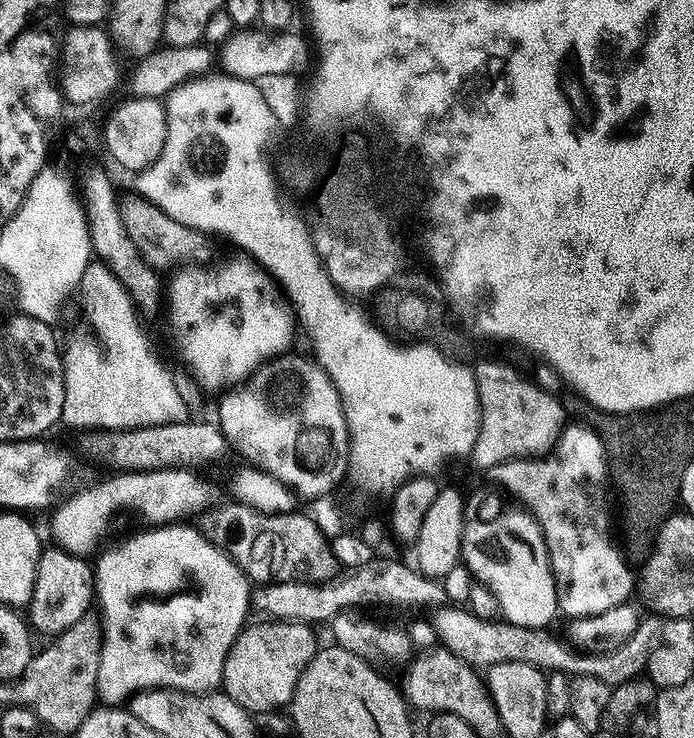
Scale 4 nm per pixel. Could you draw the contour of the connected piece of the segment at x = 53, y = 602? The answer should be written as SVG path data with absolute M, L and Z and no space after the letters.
M59 546L51 547L45 547L41 551L38 574L34 582L34 594L32 601L26 606L26 616L31 627L37 633L45 632L48 638L55 638L60 633L70 630L70 626L74 626L74 622L78 622L83 616L89 615L91 608L88 607L93 607L94 604L94 568L85 557L65 552Z

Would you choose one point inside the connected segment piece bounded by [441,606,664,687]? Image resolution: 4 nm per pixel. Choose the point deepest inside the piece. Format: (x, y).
(479, 643)

